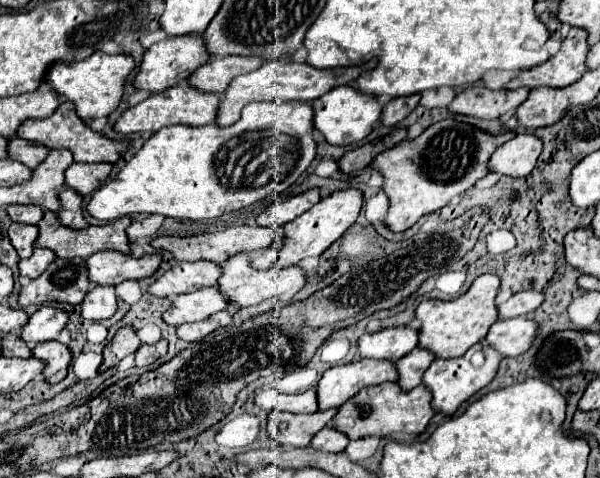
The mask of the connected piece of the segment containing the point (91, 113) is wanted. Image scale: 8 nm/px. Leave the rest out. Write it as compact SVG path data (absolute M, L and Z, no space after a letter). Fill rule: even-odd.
M94 52L90 58L80 62L58 62L52 64L46 72L46 80L58 94L72 100L76 104L76 112L82 120L94 120L100 116L112 114L124 98L124 88L128 84L130 74L134 72L136 64L132 56L126 54L106 54Z

